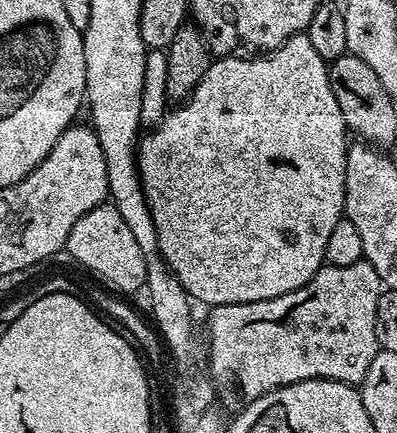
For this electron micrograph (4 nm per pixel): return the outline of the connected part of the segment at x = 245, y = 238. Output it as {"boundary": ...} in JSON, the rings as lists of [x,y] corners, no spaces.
{"boundary":[[[308,34],[293,35],[274,51],[258,54],[257,59],[233,59],[217,57],[212,60],[207,73],[195,85],[188,99],[184,100],[150,135],[142,134],[137,145],[137,172],[141,174],[141,184],[145,200],[155,221],[155,233],[159,237],[159,249],[165,264],[175,273],[190,300],[198,304],[209,303],[210,308],[232,303],[254,303],[279,297],[299,289],[325,263],[327,237],[331,229],[345,214],[345,152],[347,150],[347,128],[345,118],[331,93],[329,63],[321,56],[321,51],[309,39]]]}

